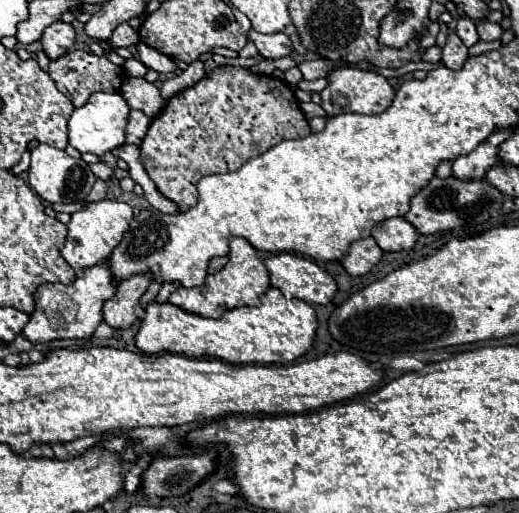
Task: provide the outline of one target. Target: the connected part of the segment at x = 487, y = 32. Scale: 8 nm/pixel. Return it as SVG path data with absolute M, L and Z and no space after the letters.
M485 19L485 21L477 23L477 33L479 33L479 41L497 41L497 39L501 39L503 29L501 29L501 25Z

